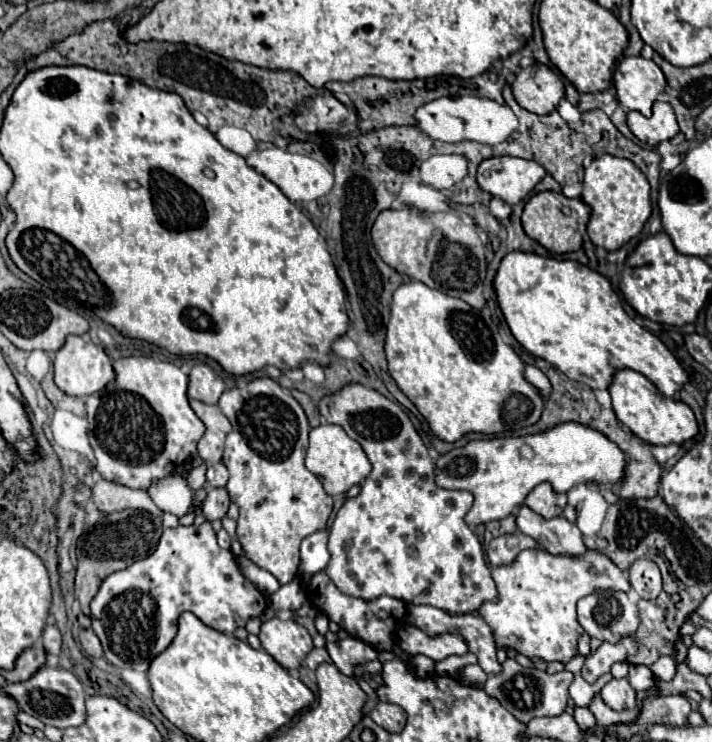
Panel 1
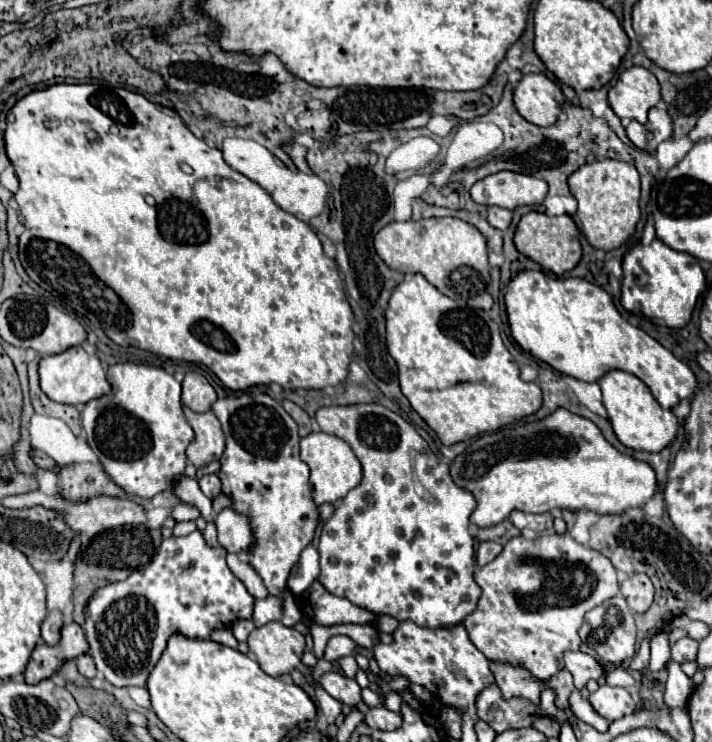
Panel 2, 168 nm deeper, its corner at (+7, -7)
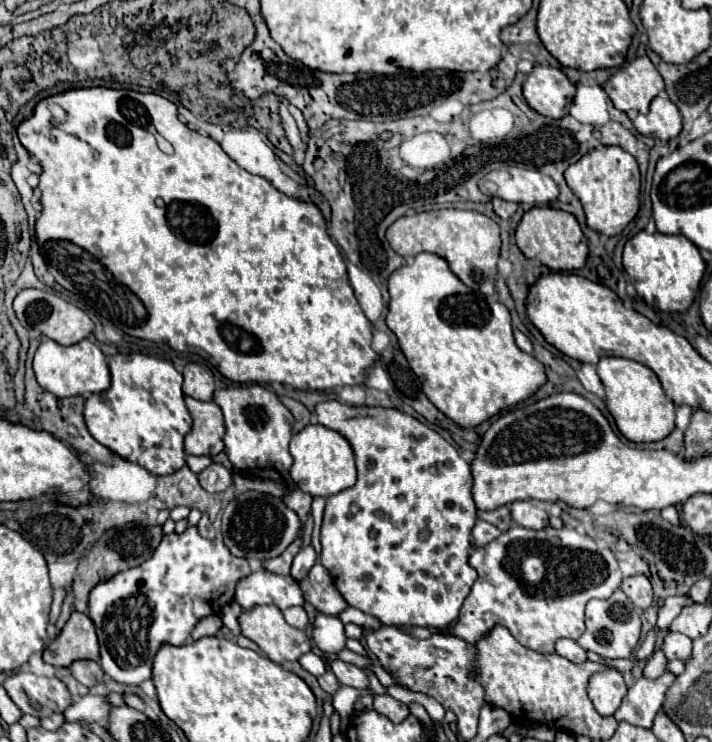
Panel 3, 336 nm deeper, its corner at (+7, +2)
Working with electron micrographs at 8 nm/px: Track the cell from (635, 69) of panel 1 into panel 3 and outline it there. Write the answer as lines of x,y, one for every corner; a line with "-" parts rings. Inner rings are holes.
647,56
635,58
633,62
621,66
605,84
603,90
615,104
615,108
629,112
649,112
651,100
665,88
663,78

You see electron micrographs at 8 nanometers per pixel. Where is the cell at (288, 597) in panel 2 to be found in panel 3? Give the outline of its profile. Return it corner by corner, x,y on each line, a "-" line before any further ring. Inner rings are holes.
291,606
291,608
283,610
283,616
285,616
285,620
287,620
291,626
295,626
295,628
305,630
305,628
309,626
307,612
305,612
301,606

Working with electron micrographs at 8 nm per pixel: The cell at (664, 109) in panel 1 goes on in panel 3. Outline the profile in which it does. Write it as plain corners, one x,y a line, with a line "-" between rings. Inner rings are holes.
655,98
651,102
649,114
637,114
633,120
639,134
659,140
671,140
677,138
681,132
681,114
677,106
669,98

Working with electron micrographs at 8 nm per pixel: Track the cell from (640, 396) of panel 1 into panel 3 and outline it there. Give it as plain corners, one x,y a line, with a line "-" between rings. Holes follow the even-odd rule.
601,358
597,374
605,386
605,402
621,434
631,442
657,442
675,428
676,405
665,396
657,374
629,358

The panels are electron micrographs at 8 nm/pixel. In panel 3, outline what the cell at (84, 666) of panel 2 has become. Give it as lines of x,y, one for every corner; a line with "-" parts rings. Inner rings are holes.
77,660
69,666
69,670
85,686
95,686
95,684
103,682
103,678
105,678
105,672
93,660

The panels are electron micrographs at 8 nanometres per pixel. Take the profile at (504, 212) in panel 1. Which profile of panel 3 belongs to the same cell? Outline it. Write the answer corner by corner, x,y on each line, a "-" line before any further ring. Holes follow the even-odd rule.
493,198
493,208
495,208
495,214
501,216
501,218
511,218
515,214
515,210
519,208
519,204
515,202
507,202
507,200
501,200
501,198

